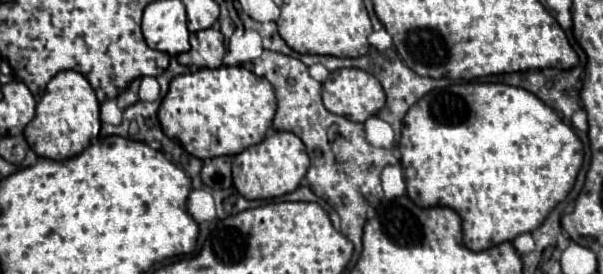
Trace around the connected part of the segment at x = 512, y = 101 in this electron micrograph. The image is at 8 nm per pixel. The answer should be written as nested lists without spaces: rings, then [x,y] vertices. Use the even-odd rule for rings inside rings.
[[[455,83],[455,85],[449,85],[445,89],[437,89],[437,91],[443,91],[443,93],[439,93],[443,97],[435,97],[433,93],[425,95],[423,99],[419,99],[407,111],[407,117],[403,119],[399,151],[401,151],[401,165],[405,169],[407,195],[419,207],[449,207],[449,209],[457,211],[459,217],[463,219],[463,243],[471,251],[483,251],[483,249],[495,247],[499,243],[513,241],[521,233],[537,229],[545,221],[549,211],[567,197],[567,193],[571,191],[571,187],[577,179],[579,167],[583,163],[583,143],[581,143],[581,139],[573,133],[573,129],[569,125],[565,125],[559,119],[559,115],[551,107],[547,107],[541,99],[537,99],[527,89],[511,87],[511,85],[503,85],[503,83]]]

